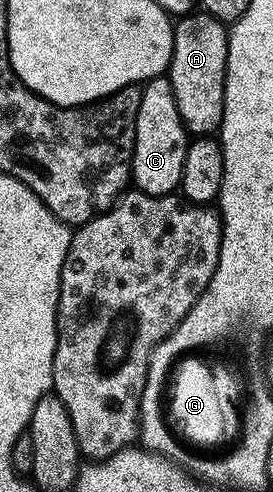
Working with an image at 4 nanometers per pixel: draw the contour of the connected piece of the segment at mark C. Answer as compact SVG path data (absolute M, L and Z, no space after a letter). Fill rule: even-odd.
M170 75L154 76L142 85L135 119L135 145L131 151L131 180L134 187L150 196L170 196L181 182L189 133L179 117Z

